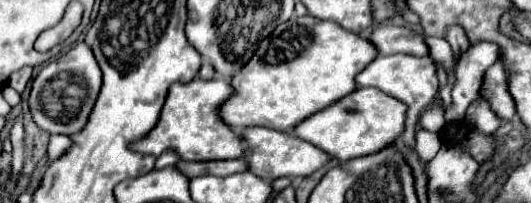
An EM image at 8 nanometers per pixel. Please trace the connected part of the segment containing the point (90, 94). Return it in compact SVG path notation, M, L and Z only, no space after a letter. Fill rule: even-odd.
M81 42L73 46L71 50L61 54L59 58L47 62L41 72L33 78L31 84L31 94L29 94L29 110L35 120L35 124L49 134L77 134L95 104L95 96L99 94L101 88L101 68L91 52L91 48Z

